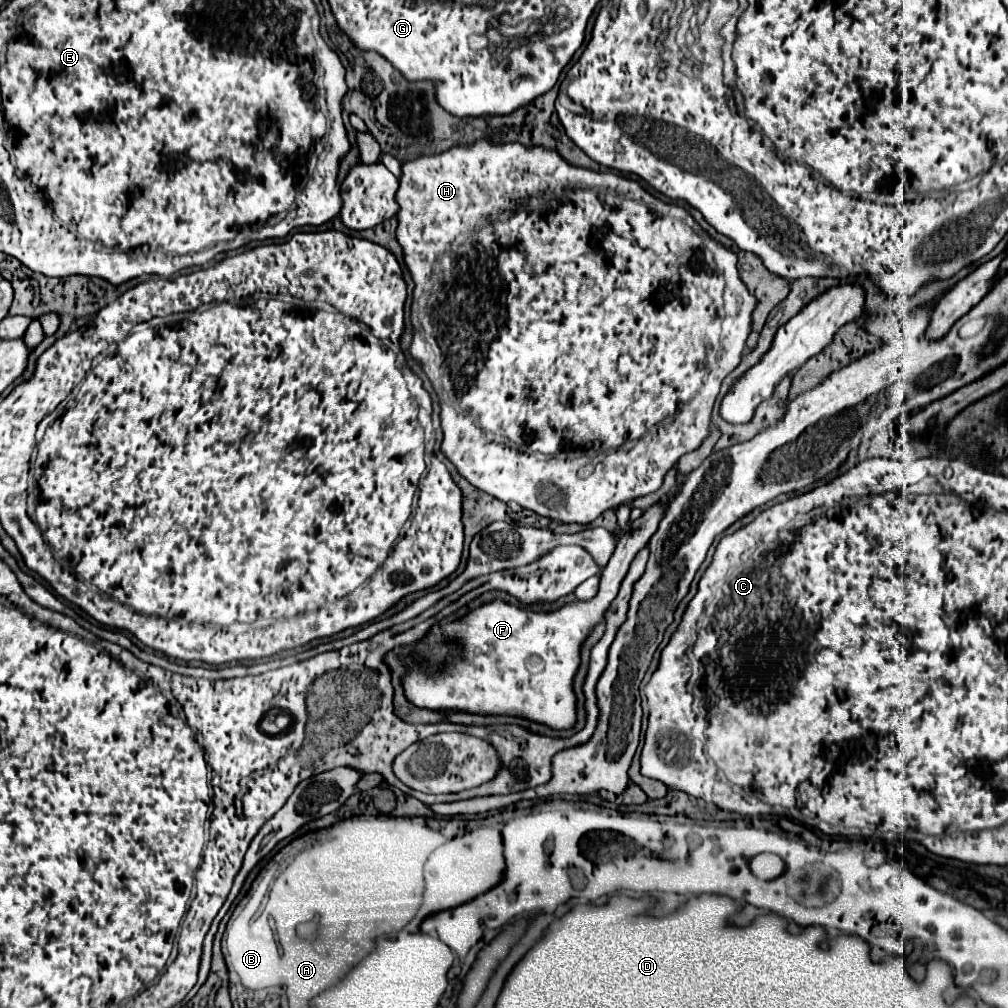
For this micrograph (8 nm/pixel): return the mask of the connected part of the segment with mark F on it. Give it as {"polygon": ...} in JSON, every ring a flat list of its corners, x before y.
{"polygon":[[658,501,650,509,646,509,642,517,630,523,630,531,626,531,626,535,618,539,618,545,614,549,610,563,601,571,600,591,594,599,570,603,554,613,536,613,536,611,520,609,502,601,492,601,474,609,464,619,446,625,444,635,448,639,458,639,464,645,464,653,456,655,442,673,428,675,428,673,412,671,410,675,406,675,404,691,408,701,414,703,416,707,426,707,426,709,468,711,468,713,486,713,486,715,494,715,494,713,518,715,518,717,544,723,552,729,570,729,576,721,576,697,572,691,572,679,580,663,580,643,588,637,590,629,602,621,602,613,608,609,610,601,616,597,620,581,624,579,630,561,636,557,638,549,648,545,650,537,658,529,658,523,662,521,662,515,666,513,666,507,668,503]]}

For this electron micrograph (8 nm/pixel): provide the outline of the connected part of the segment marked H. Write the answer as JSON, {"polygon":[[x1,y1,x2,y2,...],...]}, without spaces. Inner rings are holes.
{"polygon":[[476,141,474,145,454,147,440,155,416,157,412,161,406,161,402,165,400,189,396,193,396,201,398,201,396,235,398,235,398,243,404,249,404,261,416,283,414,297,424,295,424,287,432,275,430,287,426,287,426,299,428,299,426,317,422,319,426,341,432,345,432,359,424,361,426,363,424,369,442,405,442,413,440,413,442,429,444,429,442,453,454,463,458,473,466,477,476,489,500,501,514,501,554,521,586,525,606,509,620,507,626,501,656,491,662,485,666,471,674,467,684,453,696,449,702,443,702,439,708,437,712,405,720,391,722,379,740,363,744,339,750,333,750,313,756,306,756,298,742,285,737,268,737,254,730,249,724,249,720,243,708,237,684,209,654,199,636,181,624,179,614,173,594,173,590,169,568,165,560,155,556,155,556,151,548,151,542,147,528,149,522,147,520,143,494,145,490,141],[532,197,542,197,542,201,544,197,546,199,550,197,548,199,550,205,534,205,530,201],[452,243,454,243,454,251,444,255],[570,449,582,449,582,451,578,455,558,455,558,453,568,453]]}

